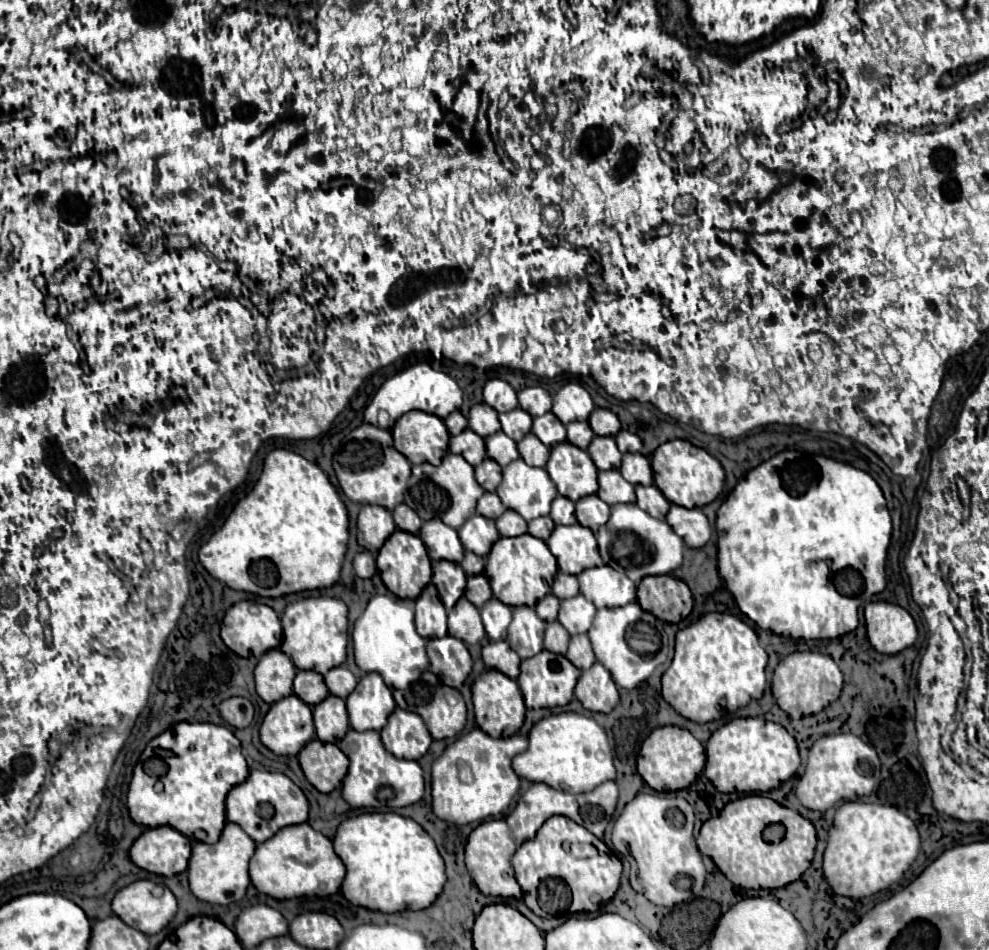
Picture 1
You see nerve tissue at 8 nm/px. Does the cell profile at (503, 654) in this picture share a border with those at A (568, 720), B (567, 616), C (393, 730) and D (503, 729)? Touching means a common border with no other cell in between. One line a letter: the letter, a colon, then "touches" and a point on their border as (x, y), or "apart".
A: apart
B: apart
C: apart
D: touches (503, 673)

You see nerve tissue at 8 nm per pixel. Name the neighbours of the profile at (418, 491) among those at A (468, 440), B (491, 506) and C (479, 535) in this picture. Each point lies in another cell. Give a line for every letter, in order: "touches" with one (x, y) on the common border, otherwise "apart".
A: touches (462, 456)
B: touches (477, 502)
C: touches (465, 520)

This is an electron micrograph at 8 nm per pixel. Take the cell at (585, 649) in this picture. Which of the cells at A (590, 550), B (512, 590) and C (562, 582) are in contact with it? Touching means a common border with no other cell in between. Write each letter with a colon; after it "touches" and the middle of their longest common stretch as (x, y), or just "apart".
A: apart
B: apart
C: apart

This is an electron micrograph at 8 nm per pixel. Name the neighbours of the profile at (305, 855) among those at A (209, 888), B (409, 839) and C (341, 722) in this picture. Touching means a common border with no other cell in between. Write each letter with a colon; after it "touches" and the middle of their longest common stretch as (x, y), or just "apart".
A: touches (248, 865)
B: touches (341, 861)
C: apart

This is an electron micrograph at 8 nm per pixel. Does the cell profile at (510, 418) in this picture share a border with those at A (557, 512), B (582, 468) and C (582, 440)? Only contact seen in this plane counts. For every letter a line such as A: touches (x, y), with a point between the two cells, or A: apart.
A: apart
B: apart
C: apart

